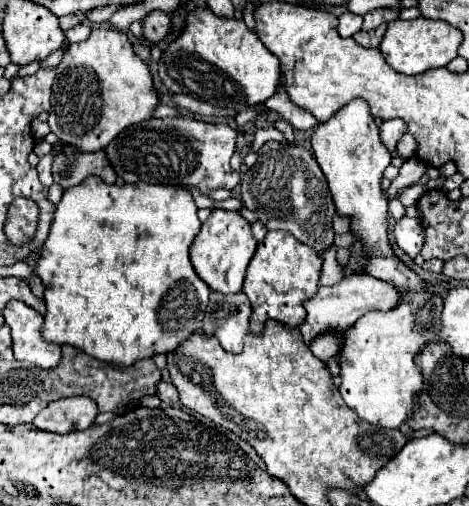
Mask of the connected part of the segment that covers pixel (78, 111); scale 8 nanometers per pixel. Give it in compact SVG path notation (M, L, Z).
M94 28L88 40L70 44L70 48L56 68L56 80L52 86L52 108L48 118L50 130L58 136L60 142L74 144L80 152L98 152L128 126L150 120L154 116L154 110L160 106L160 92L154 86L148 64L134 52L124 32L118 32L114 28Z

